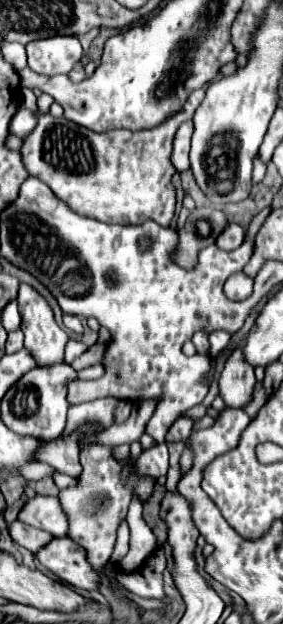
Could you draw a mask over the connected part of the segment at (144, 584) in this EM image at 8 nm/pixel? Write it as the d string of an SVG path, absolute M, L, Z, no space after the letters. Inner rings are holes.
M158 547L144 563L144 567L136 573L124 573L118 571L118 581L122 583L122 587L126 587L128 591L140 595L140 597L156 597L156 599L164 599L164 581L162 581L162 573L166 569L166 559L164 559L164 551L162 547Z

